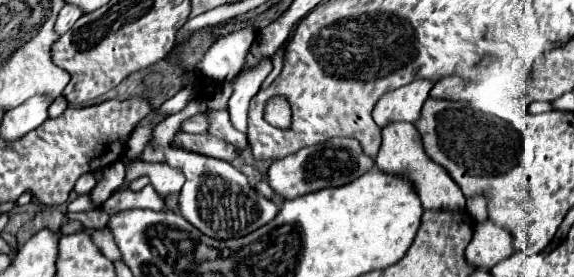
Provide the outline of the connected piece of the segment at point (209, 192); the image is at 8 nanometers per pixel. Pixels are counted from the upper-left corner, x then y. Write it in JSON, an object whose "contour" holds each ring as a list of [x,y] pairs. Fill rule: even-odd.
{"contour":[[[149,146],[141,154],[147,162],[165,162],[171,168],[177,168],[185,176],[183,190],[179,194],[179,214],[191,222],[197,230],[205,236],[215,240],[229,240],[237,236],[247,236],[253,230],[269,224],[277,214],[277,204],[253,190],[247,178],[233,168],[225,160],[209,158],[205,154],[189,152],[189,150],[171,150],[171,148],[157,148],[151,150]]]}

